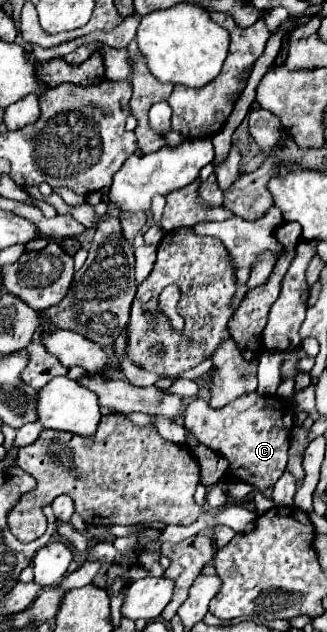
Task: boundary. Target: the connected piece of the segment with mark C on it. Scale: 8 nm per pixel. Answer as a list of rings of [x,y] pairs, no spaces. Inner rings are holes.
[[[251,392],[215,410],[197,398],[187,404],[183,420],[187,434],[229,460],[229,478],[243,480],[259,492],[271,488],[287,466],[287,450],[291,446],[291,430],[295,426],[295,406],[289,400]]]

